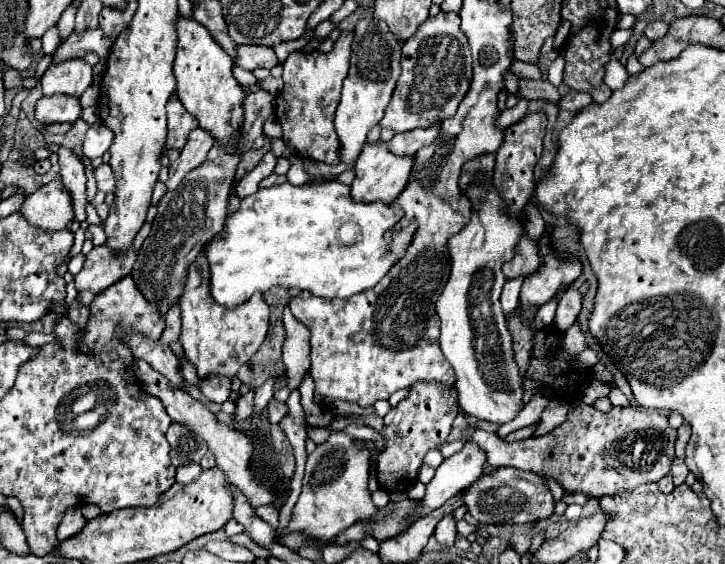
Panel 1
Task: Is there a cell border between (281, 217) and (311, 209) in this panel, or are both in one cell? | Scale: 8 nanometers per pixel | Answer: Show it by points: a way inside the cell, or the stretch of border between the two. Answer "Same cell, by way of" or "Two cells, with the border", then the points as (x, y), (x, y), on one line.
Same cell, by way of (282, 216)

